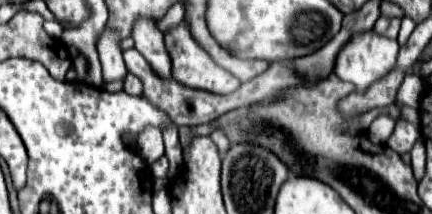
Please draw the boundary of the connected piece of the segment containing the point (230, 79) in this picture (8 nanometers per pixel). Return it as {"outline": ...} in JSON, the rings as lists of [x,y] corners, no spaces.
{"outline":[[[181,21],[179,25],[165,31],[165,47],[167,47],[167,53],[171,57],[171,65],[173,65],[171,75],[173,75],[173,79],[177,79],[179,83],[183,83],[187,87],[205,89],[205,91],[211,91],[211,93],[231,93],[241,85],[241,81],[233,73],[219,67],[213,61],[213,57],[195,41],[187,21]]]}

